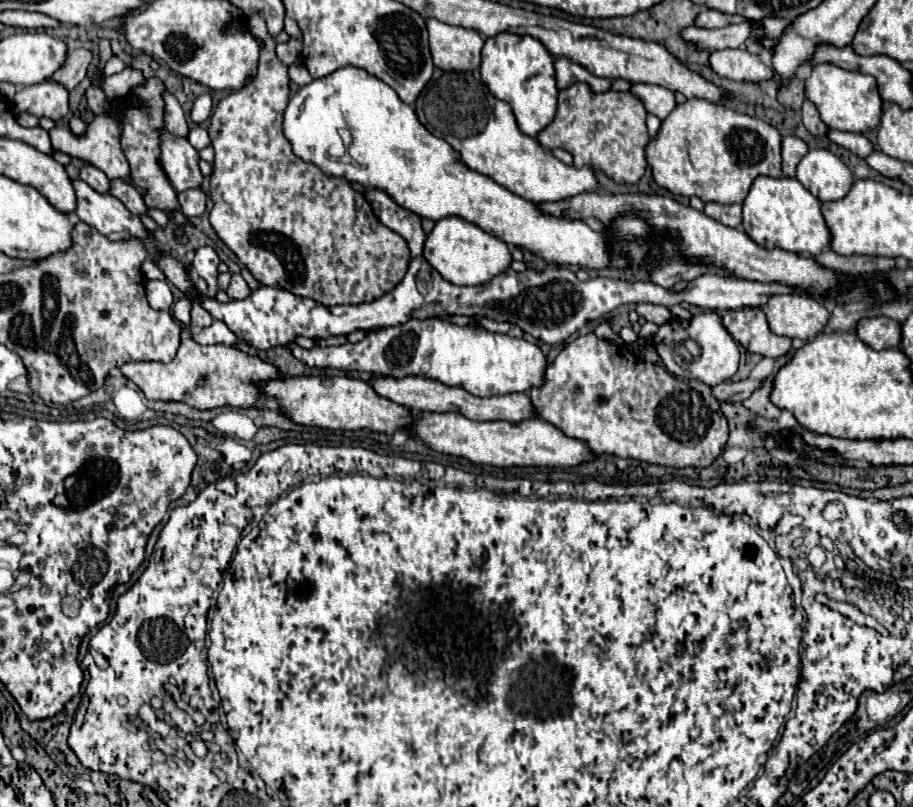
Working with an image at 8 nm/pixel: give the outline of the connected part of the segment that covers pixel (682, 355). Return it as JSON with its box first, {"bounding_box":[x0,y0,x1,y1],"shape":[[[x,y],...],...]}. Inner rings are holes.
{"bounding_box":[652,311,740,387],"shape":[[[716,311],[700,313],[690,321],[672,319],[658,329],[658,333],[652,337],[652,343],[656,345],[656,351],[664,361],[666,369],[682,379],[698,379],[714,387],[728,381],[738,371],[738,361],[740,361],[738,345],[722,325],[722,319]],[[656,339],[660,339],[658,345]]]}

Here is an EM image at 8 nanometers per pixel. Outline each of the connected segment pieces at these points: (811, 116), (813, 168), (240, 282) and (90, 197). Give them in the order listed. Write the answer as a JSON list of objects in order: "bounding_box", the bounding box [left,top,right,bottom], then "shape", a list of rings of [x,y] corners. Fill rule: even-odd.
[{"bounding_box":[802,99,828,135],"shape":[[[804,99],[804,103],[802,103],[802,121],[812,135],[826,135],[826,131],[828,131],[826,123],[820,119],[816,105],[810,99]]]},{"bounding_box":[796,149,852,201],"shape":[[[810,149],[798,163],[796,179],[820,201],[842,199],[852,183],[852,171],[828,149]]]},{"bounding_box":[226,273,250,299],"shape":[[[234,273],[232,281],[230,281],[230,287],[226,289],[226,293],[228,293],[230,299],[246,299],[250,295],[250,287],[246,285],[246,281],[242,279],[240,273]]]},{"bounding_box":[74,179,148,241],"shape":[[[82,179],[74,181],[76,191],[76,215],[80,221],[88,223],[90,227],[98,229],[104,237],[118,241],[118,239],[144,239],[148,233],[140,223],[138,215],[130,213],[120,199],[112,195],[100,195]]]}]

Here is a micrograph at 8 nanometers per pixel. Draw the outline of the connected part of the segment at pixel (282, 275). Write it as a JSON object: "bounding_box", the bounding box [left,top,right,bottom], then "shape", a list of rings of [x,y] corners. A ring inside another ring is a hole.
{"bounding_box":[208,13,410,307],"shape":[[[258,13],[248,17],[248,29],[254,37],[264,41],[260,49],[258,75],[218,103],[208,127],[216,153],[210,177],[210,195],[214,201],[210,225],[222,243],[236,253],[236,257],[262,285],[280,287],[298,297],[316,299],[326,307],[370,303],[392,291],[402,281],[410,261],[408,245],[398,233],[390,231],[376,219],[364,195],[354,191],[346,179],[330,177],[314,163],[294,155],[282,129],[284,107],[288,107],[290,99],[288,65],[276,57],[276,41]]]}

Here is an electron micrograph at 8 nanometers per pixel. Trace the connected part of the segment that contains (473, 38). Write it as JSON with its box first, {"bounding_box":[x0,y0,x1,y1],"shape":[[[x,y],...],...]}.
{"bounding_box":[426,19,484,71],"shape":[[[438,19],[426,21],[432,59],[442,71],[474,71],[480,67],[484,39],[474,29],[452,27]]]}

